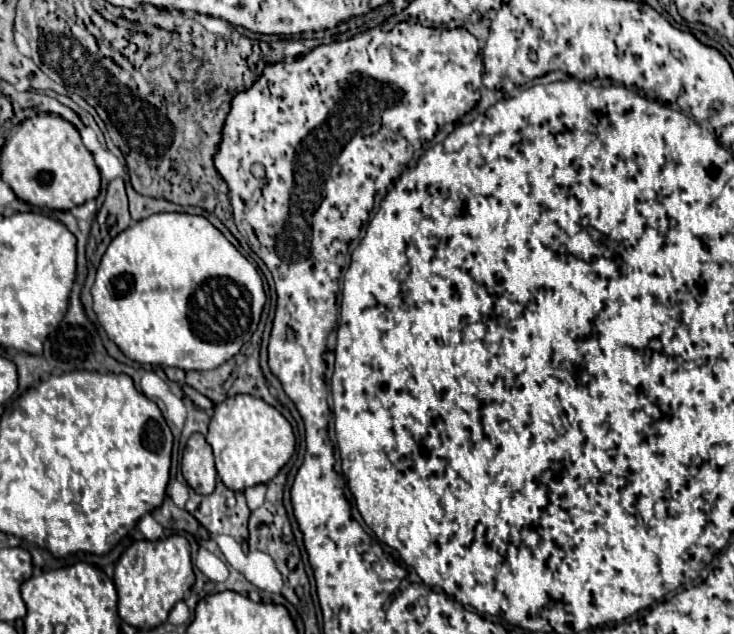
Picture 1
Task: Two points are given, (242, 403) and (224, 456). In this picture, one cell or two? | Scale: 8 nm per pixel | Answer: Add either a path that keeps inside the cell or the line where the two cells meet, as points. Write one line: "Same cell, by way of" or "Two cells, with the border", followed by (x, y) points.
Same cell, by way of (225, 453)

